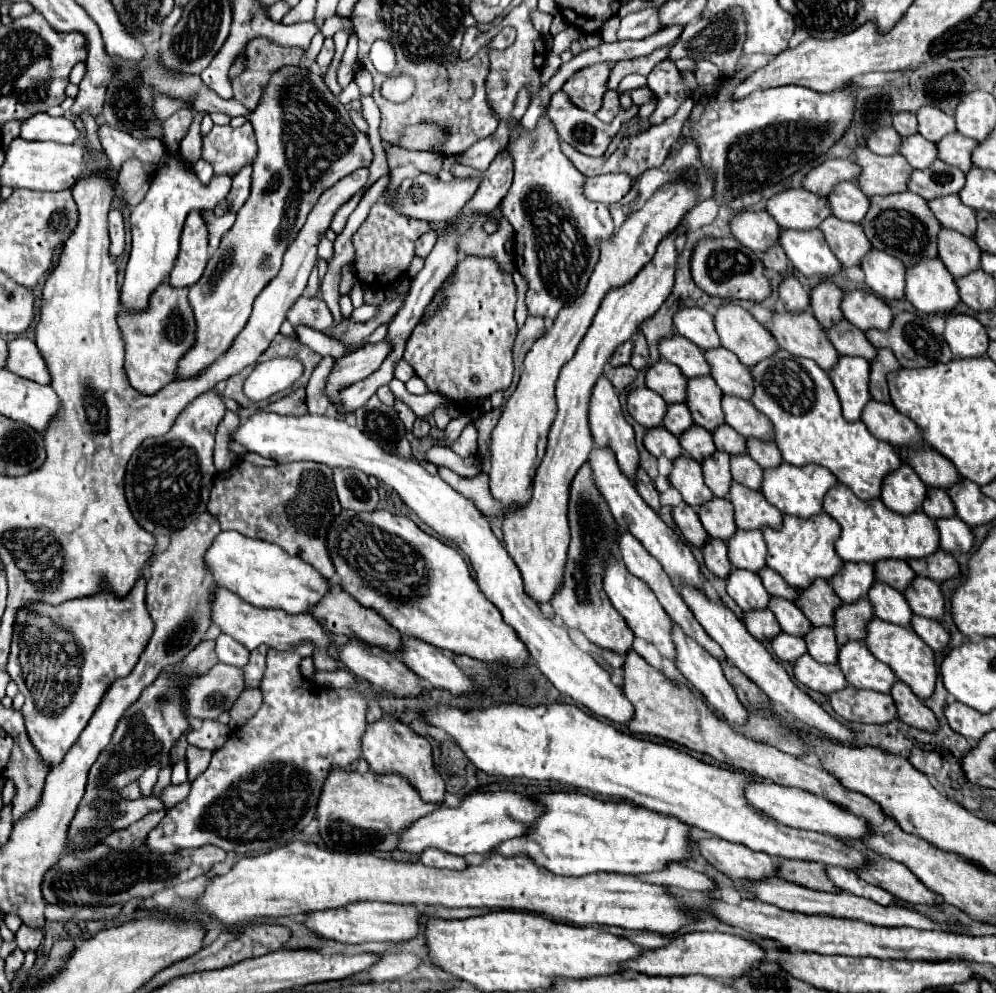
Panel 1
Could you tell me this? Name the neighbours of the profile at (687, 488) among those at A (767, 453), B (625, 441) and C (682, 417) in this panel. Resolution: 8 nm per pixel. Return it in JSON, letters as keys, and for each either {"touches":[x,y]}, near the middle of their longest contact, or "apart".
{"A":"apart","B":"apart","C":"apart"}

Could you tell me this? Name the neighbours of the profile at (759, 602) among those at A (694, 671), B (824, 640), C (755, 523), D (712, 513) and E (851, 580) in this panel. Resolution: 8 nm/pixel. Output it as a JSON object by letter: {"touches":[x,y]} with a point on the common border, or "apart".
{"A":"apart","B":"apart","C":"apart","D":"apart","E":"apart"}

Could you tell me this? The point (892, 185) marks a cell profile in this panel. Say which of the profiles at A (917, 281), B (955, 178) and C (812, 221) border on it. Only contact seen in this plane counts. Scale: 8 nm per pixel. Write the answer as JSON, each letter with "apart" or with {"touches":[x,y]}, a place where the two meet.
{"A":"apart","B":{"touches":[909,179]},"C":"apart"}

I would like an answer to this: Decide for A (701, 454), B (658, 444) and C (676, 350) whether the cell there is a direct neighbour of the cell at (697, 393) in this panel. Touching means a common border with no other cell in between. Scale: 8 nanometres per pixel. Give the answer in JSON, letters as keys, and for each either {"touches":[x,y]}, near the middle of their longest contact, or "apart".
{"A":{"touches":[703,427]},"B":"apart","C":{"touches":[699,376]}}

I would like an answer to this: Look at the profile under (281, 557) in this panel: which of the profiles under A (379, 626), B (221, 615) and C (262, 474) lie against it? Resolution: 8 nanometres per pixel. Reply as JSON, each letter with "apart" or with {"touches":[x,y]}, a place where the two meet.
{"A":{"touches":[321,596]},"B":{"touches":[256,605]},"C":{"touches":[281,549]}}

